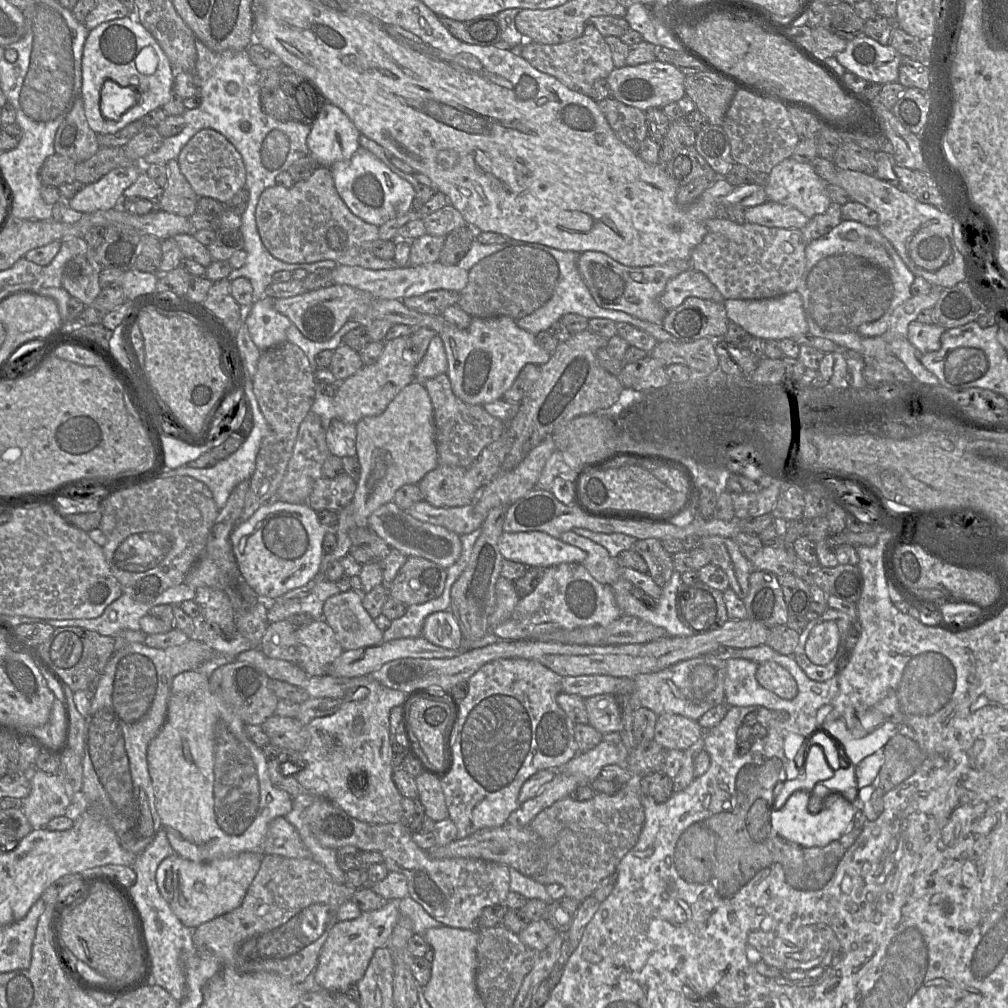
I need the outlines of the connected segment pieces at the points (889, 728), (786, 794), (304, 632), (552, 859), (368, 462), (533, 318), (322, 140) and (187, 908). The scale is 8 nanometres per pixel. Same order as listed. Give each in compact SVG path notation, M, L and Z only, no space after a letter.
M885 721L864 737L840 740L845 746L850 763L856 766L864 758L883 749L884 745L894 734L895 729L893 725Z
M821 745L812 746L805 764L806 773L782 782L782 788L774 801L773 809L781 809L795 791L812 792L818 782L833 777L836 771L827 760L830 759L831 754L832 751L829 752L829 756L826 756Z
M322 619L313 620L295 631L297 664L308 677L325 676L330 665L344 652L332 628Z
M633 784L622 787L617 793L613 795L608 795L604 793L596 793L593 798L586 801L577 801L571 796L563 798L555 802L550 807L541 811L530 823L530 828L540 837L543 843L544 850L546 852L546 866L543 871L536 876L532 877L537 882L547 886L548 884L558 883L565 888L565 895L571 897L579 902L582 902L587 897L591 896L596 888L599 886L600 882L616 873L616 869L622 860L622 858L636 845L640 837L641 831L645 823L645 812L644 807L641 802L641 793L639 789Z
M416 381L412 382L408 386L406 386L398 395L392 400L392 402L388 405L386 410L377 416L368 416L361 419L356 424L357 429L357 440L356 440L356 450L357 450L357 458L361 465L361 475L360 479L357 482L357 488L354 494L354 498L352 500L353 504L353 515L354 521L357 527L366 526L367 521L370 515L377 510L382 505L393 501L396 491L404 485L407 484L418 484L420 480L430 471L434 470L438 466L438 453L436 447L436 429L434 422L434 412L433 405L428 394L427 389L423 384L418 383Z
M553 251L553 258L557 261L560 269L559 282L556 290L550 300L542 307L534 311L532 314L518 320L518 325L524 330L537 335L540 332L547 331L555 322L559 321L560 318L569 313L575 313L582 315L588 319L593 318L606 318L616 323L628 323L636 328L643 330L644 332L653 336L658 342L678 342L671 334L666 332L662 325L657 325L647 321L640 320L634 316L631 316L625 312L605 309L597 304L590 290L586 286L582 279L582 276L578 269L578 259L580 253L573 251Z
M326 102L319 116L311 126L307 139L309 155L320 166L330 168L334 163L350 159L360 147L360 131L350 118L336 105Z
M241 852L232 856L195 862L177 854L161 861L156 882L162 897L177 918L188 928L198 926L238 908L260 869L264 854Z

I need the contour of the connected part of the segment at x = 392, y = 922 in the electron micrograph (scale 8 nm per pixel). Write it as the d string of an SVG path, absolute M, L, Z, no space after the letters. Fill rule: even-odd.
M399 900L388 901L378 910L362 912L356 919L338 921L332 927L315 968L318 988L330 992L345 992L363 978L376 949L388 946L393 929L401 916Z

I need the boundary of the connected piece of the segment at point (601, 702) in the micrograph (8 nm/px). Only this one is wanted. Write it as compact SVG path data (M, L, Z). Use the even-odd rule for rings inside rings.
M600 694L585 699L589 724L600 733L619 732L622 728L621 710L617 696Z

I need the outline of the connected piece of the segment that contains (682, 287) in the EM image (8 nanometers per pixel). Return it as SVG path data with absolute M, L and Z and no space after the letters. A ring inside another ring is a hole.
M690 268L667 283L660 303L666 311L671 311L689 297L723 304L725 301L716 286L703 273Z

